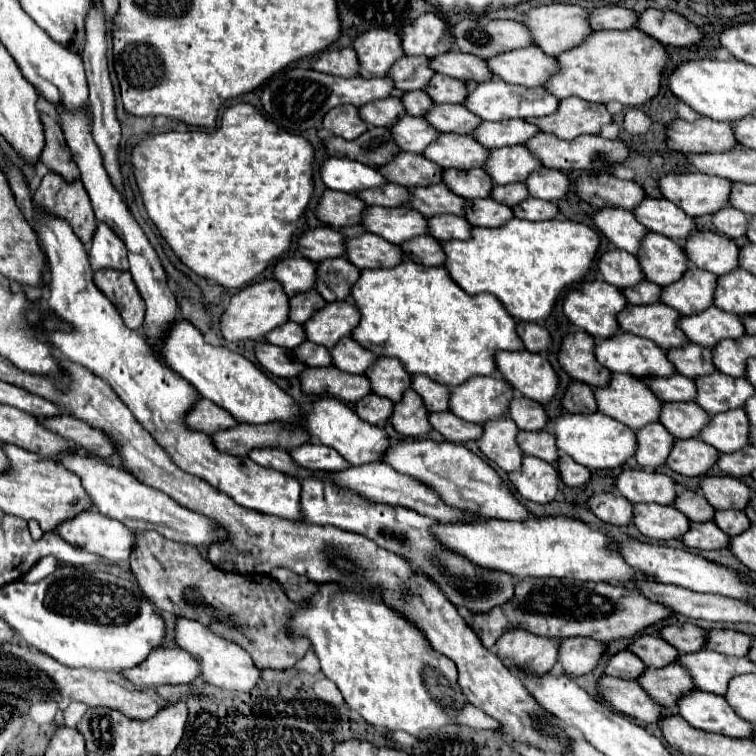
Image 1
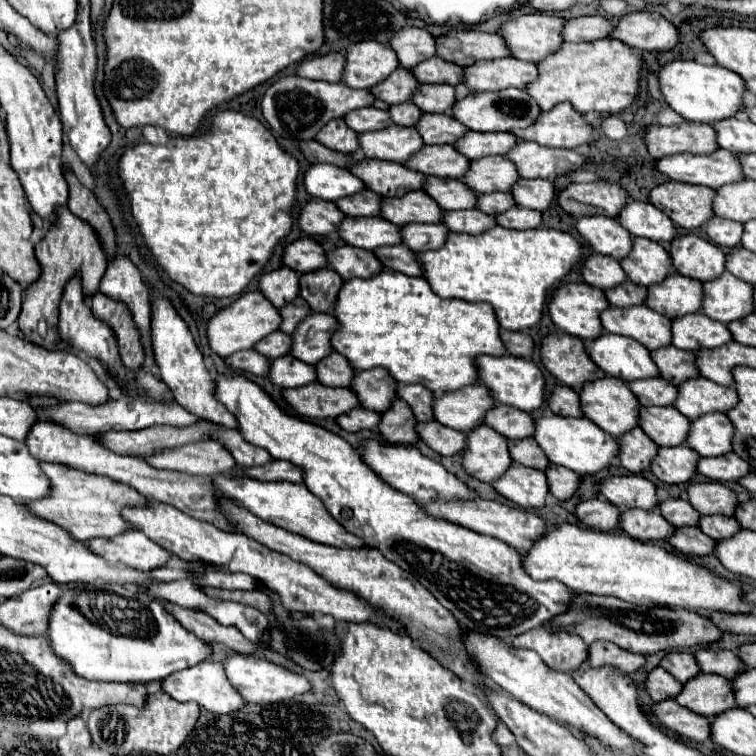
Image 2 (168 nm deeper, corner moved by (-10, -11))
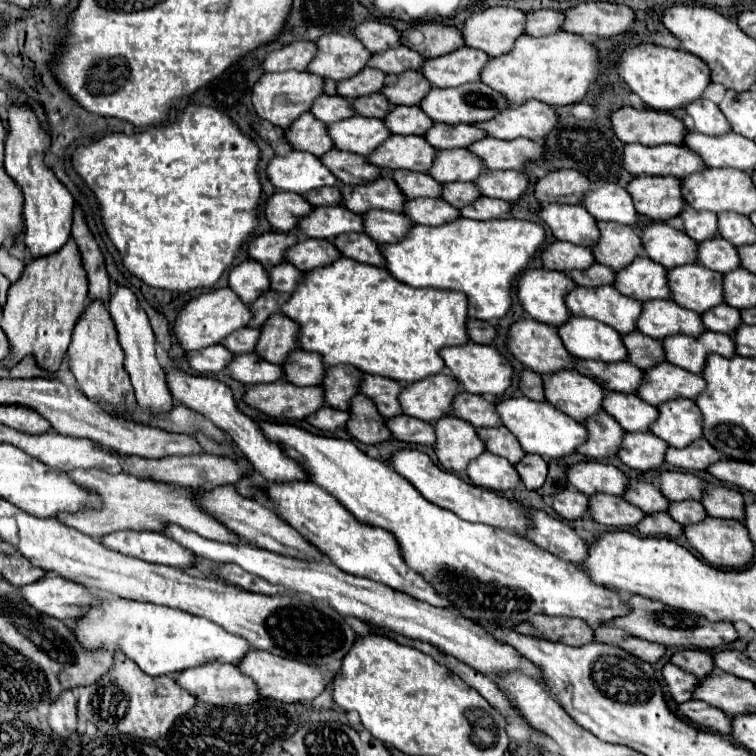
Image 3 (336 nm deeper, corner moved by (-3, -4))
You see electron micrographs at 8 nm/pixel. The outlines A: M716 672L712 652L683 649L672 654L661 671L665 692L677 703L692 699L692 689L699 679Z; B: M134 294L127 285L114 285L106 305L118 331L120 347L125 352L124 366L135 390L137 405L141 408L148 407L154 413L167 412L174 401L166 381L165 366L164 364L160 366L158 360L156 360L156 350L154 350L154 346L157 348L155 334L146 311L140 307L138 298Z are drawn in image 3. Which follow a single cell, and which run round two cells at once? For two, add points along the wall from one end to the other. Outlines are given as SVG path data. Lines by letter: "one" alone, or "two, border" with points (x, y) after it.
A: two, border (669, 662), (691, 672), (699, 678)
B: one

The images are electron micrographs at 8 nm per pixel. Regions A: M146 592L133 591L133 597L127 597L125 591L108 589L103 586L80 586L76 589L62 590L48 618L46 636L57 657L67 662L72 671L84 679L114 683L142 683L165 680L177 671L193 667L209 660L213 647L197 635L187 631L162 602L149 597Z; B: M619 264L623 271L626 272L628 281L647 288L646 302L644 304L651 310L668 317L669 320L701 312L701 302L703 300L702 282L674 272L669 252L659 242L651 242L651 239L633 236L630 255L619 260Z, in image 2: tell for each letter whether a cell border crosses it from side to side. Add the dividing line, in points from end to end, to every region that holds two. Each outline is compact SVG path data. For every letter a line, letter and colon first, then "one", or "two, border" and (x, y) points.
A: one
B: two, border (674, 272), (671, 272), (661, 282), (652, 283), (646, 287)

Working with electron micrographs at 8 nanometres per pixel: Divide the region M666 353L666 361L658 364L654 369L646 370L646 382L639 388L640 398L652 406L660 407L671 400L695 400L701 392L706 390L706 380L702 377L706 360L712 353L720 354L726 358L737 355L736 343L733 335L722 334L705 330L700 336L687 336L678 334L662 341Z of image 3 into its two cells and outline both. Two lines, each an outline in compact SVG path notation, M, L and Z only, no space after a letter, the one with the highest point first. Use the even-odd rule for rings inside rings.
M705 330L700 336L678 334L662 341L666 361L680 369L701 375L706 367L706 360L712 353L726 358L737 355L733 335Z
M667 361L645 373L646 382L639 388L638 395L652 406L660 407L671 400L695 400L707 386L702 375L680 369Z

